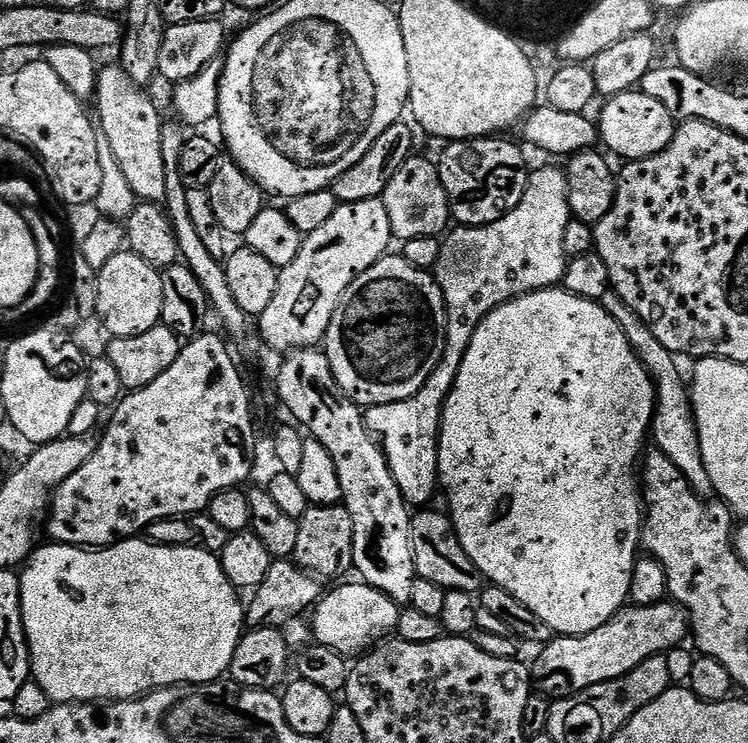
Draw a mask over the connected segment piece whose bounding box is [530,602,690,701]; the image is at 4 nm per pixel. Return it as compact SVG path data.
M661 602L650 606L628 606L616 613L598 630L581 636L556 636L539 649L540 657L536 665L531 665L532 682L539 695L547 696L549 701L565 700L567 696L578 694L598 682L610 682L630 674L646 658L666 654L671 648L679 648L685 643L690 632L690 621L683 608L675 602Z

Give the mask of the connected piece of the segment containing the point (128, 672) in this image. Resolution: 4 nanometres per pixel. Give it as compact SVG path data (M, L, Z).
M129 538L127 540L118 540L115 544L110 544L106 548L77 548L74 544L58 544L55 542L47 542L35 549L32 555L28 557L23 565L20 577L20 613L24 619L24 636L28 639L28 655L32 662L32 676L34 683L42 686L42 690L46 690L49 701L56 704L78 704L81 702L103 702L105 700L132 700L136 696L144 696L147 692L155 692L158 688L169 688L175 684L210 684L221 679L220 676L229 671L234 658L234 650L238 646L242 633L246 628L246 608L240 604L241 593L230 582L230 578L226 578L226 574L220 565L219 555L206 551L205 548L190 548L182 544L153 544L147 538Z

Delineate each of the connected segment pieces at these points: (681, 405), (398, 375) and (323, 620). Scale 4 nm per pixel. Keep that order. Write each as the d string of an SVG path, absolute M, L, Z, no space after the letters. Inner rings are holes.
M611 288L608 289L605 294L602 294L602 298L598 303L600 303L603 309L606 310L620 326L622 326L622 330L626 334L627 340L630 341L632 348L636 351L636 356L643 362L644 368L647 369L649 376L652 377L653 383L656 385L657 407L652 419L650 434L653 442L654 440L656 442L655 447L657 448L657 451L666 454L666 456L670 458L671 462L674 463L674 466L678 467L679 472L691 483L691 486L696 493L705 498L713 497L715 495L715 488L712 480L706 473L705 463L702 462L700 439L697 436L696 420L693 418L691 393L685 377L683 380L680 374L680 370L675 362L675 360L677 360L675 355L666 350L661 342L659 342L658 338L650 333L650 328L646 326L646 324L642 322L628 306L626 306L626 302L622 301L621 296L616 291Z
M385 254L377 264L370 266L370 270L366 270L361 276L354 278L354 282L350 282L350 286L342 294L342 298L330 318L330 326L322 341L322 351L328 357L330 370L338 382L342 394L346 394L346 398L354 401L361 410L402 402L406 398L414 398L414 394L418 394L418 390L422 390L422 386L426 386L426 378L430 378L430 374L434 374L434 366L438 366L438 362L442 362L442 354L448 345L448 311L444 305L444 295L438 286L435 275L423 268L410 266L410 262L406 262L403 255L392 255Z
M363 582L355 583L344 584L341 588L334 589L329 596L327 593L311 613L315 643L325 644L348 658L359 657L381 643L395 629L402 611L401 605L394 603L377 588Z

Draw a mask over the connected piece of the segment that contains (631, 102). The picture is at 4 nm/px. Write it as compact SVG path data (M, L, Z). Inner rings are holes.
M633 90L609 96L603 103L604 109L601 110L600 116L598 115L600 140L613 157L621 156L621 161L624 162L641 160L654 154L662 154L662 150L670 146L678 121L670 114L670 110L666 110L666 106L662 106L662 102L650 98L650 94Z

